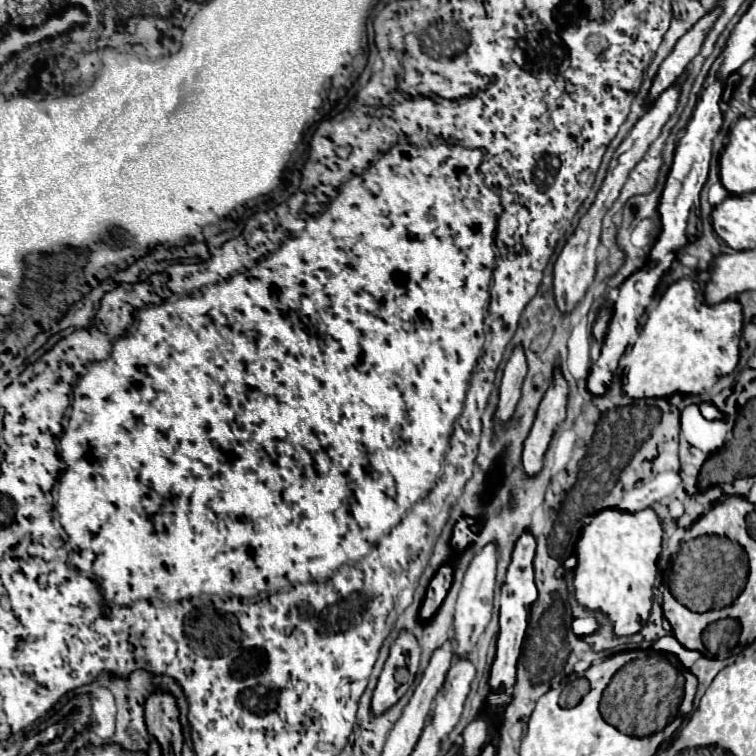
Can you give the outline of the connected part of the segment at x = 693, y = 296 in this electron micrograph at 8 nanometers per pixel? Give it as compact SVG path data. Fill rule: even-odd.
M679 279L667 287L657 305L651 309L647 323L641 329L637 343L631 349L631 365L627 375L621 377L623 391L629 397L671 397L673 393L693 393L699 395L709 391L719 377L729 375L739 361L739 339L743 329L741 303L727 299L717 305L707 305L703 297L703 285L693 279Z

